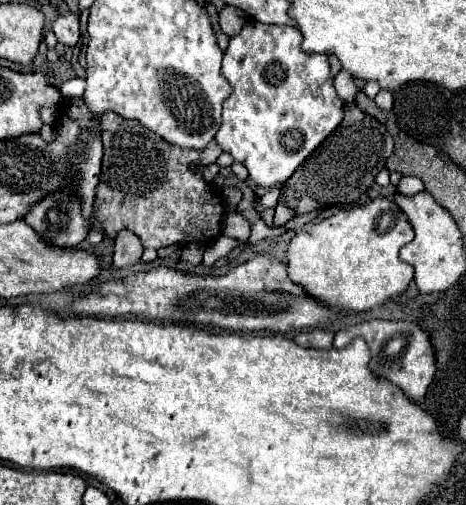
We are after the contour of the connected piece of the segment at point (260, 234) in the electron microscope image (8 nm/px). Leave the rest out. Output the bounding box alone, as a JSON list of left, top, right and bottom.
[248,220,288,242]

